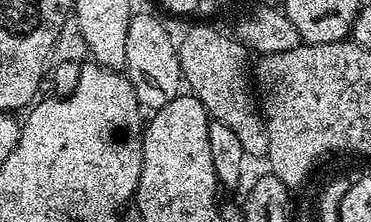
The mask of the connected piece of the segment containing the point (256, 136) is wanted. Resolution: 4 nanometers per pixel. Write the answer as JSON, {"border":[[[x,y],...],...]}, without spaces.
{"border":[[[212,26],[190,27],[178,38],[176,55],[180,61],[180,77],[183,85],[206,108],[209,119],[226,124],[226,128],[238,136],[249,159],[264,160],[268,156],[268,133],[250,85],[250,54],[239,38],[228,34]]]}

